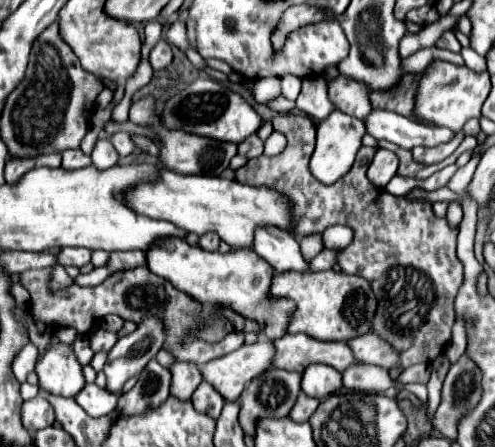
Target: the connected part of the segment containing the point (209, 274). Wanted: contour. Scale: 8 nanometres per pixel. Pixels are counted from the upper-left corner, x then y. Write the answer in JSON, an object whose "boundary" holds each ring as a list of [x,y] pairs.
{"boundary":[[[166,238],[154,242],[154,248],[146,250],[146,260],[154,274],[164,276],[174,284],[174,288],[180,288],[196,300],[202,300],[202,304],[218,304],[248,320],[254,320],[262,326],[262,334],[268,340],[276,340],[286,334],[296,304],[286,298],[270,296],[274,268],[270,268],[266,260],[258,258],[254,250],[234,250],[220,254],[206,252],[198,246],[188,246],[182,238]]]}

